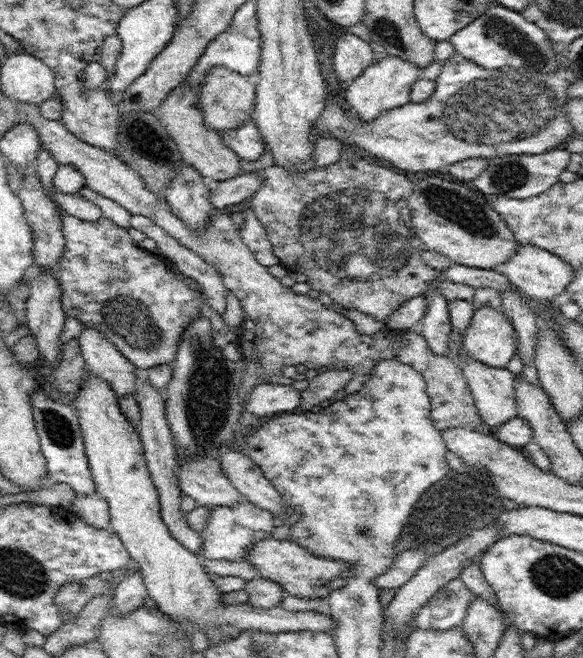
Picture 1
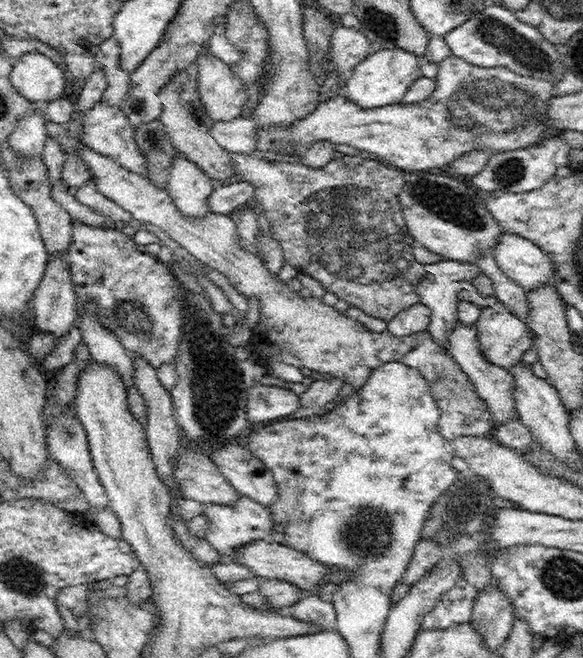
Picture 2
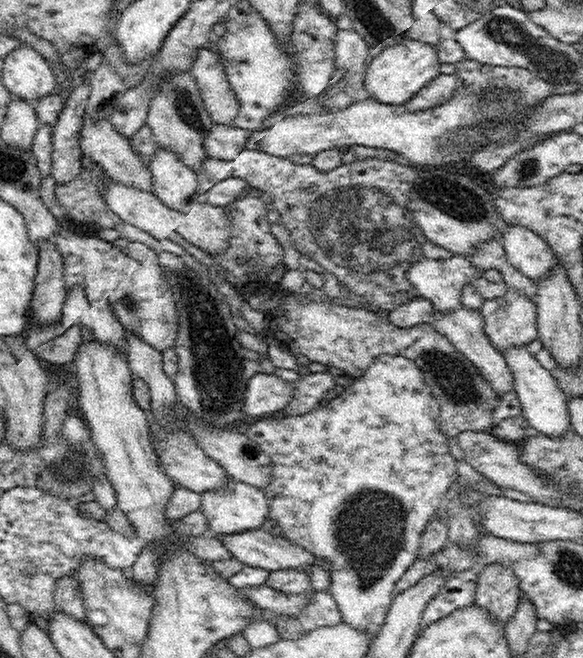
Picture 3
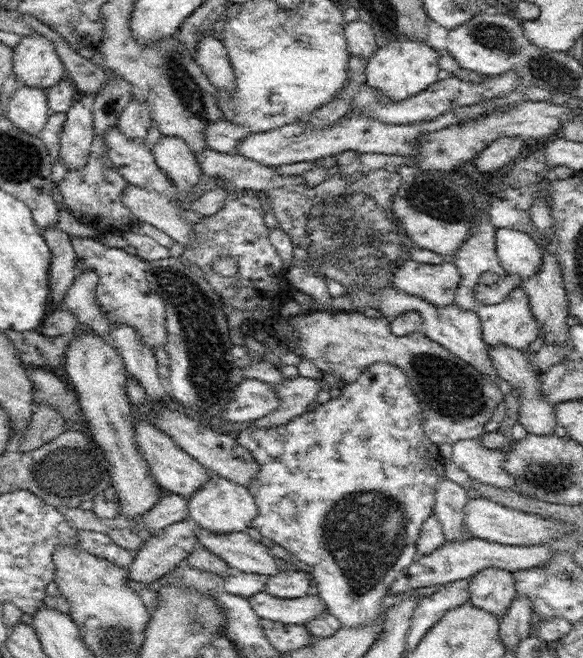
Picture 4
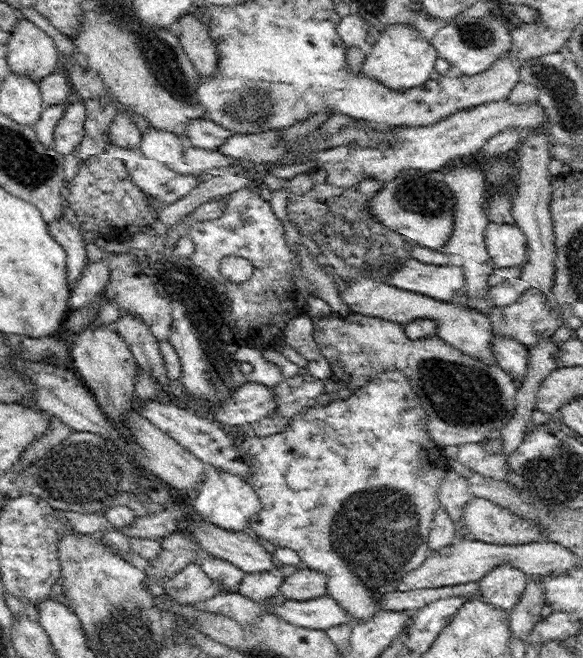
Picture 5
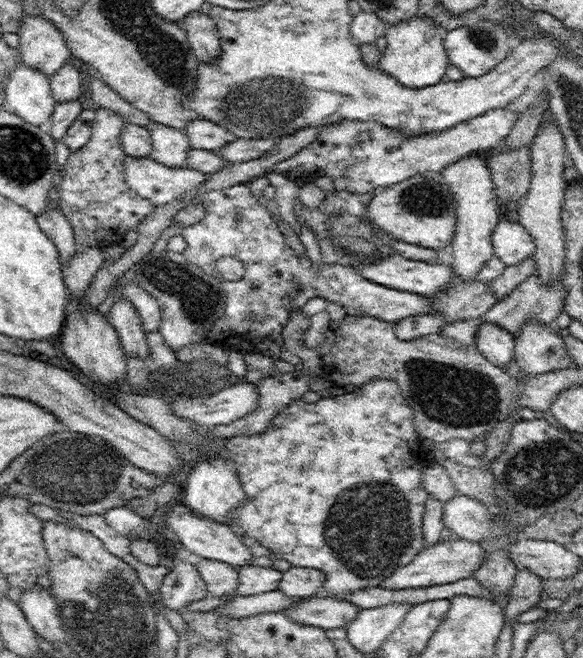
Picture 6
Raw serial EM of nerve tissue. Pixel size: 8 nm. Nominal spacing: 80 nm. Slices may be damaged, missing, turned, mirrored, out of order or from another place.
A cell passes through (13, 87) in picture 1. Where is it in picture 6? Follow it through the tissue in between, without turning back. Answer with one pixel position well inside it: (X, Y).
(41, 46)

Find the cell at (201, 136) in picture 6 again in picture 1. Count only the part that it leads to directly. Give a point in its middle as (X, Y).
(247, 141)

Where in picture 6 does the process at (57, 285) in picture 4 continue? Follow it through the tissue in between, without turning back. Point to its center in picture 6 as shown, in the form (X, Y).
(53, 223)

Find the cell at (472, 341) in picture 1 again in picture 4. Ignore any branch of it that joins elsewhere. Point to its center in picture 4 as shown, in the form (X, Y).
(512, 323)

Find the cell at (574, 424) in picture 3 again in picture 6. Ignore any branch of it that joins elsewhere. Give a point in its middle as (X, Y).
(580, 409)

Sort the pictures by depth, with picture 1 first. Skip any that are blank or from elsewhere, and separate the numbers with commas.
1, 2, 3, 4, 5, 6

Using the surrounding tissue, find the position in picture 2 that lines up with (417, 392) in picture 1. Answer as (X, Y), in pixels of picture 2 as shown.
(423, 395)

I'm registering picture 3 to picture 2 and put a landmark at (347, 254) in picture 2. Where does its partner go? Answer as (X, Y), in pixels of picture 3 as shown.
(348, 246)

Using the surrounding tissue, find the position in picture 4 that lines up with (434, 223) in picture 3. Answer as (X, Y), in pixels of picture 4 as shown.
(427, 228)

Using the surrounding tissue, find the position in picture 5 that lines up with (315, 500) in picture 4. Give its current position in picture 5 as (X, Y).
(324, 502)

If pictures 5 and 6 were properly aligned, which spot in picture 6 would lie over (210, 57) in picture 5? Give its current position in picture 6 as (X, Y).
(219, 59)

